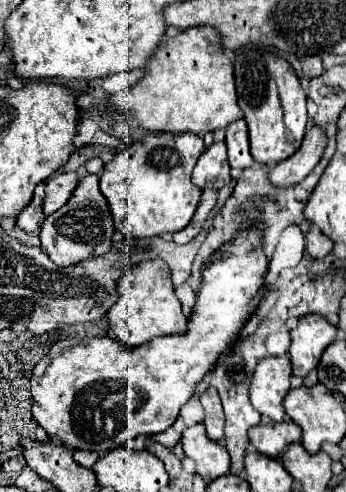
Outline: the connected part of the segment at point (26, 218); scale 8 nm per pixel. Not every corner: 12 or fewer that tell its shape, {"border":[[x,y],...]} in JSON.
{"border":[[42,198],[32,202],[16,218],[24,232],[38,230],[44,222]]}

